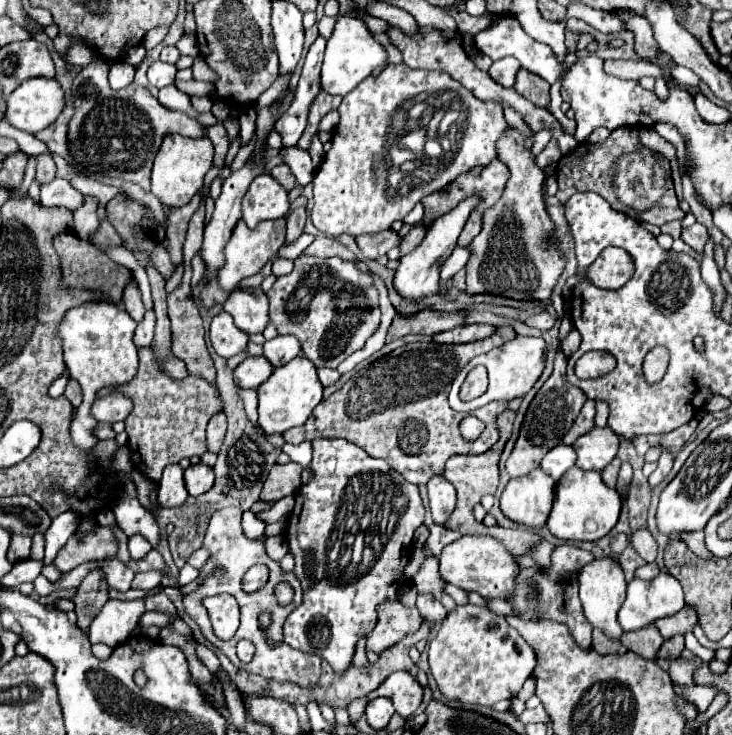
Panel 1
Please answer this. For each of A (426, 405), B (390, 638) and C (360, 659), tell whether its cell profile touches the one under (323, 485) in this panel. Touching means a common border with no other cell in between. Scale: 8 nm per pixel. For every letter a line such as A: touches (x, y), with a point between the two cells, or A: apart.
A: touches (369, 456)
B: touches (377, 613)
C: touches (355, 649)

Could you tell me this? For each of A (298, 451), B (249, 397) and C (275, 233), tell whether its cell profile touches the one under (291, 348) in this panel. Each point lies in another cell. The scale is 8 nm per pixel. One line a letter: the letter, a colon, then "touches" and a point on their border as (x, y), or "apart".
A: apart
B: apart
C: apart

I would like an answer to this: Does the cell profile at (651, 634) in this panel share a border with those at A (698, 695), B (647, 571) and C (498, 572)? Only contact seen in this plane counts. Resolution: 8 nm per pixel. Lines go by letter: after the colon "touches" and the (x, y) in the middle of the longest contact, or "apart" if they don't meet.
A: apart
B: apart
C: apart

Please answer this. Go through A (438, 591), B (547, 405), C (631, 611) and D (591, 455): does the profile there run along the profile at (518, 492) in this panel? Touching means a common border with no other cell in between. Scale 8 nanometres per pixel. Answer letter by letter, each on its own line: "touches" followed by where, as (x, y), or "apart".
A: apart
B: touches (524, 474)
C: apart
D: apart

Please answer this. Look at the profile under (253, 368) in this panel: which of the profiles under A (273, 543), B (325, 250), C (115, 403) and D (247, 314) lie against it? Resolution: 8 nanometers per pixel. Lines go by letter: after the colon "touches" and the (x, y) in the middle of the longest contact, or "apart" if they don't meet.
A: apart
B: apart
C: apart
D: apart

